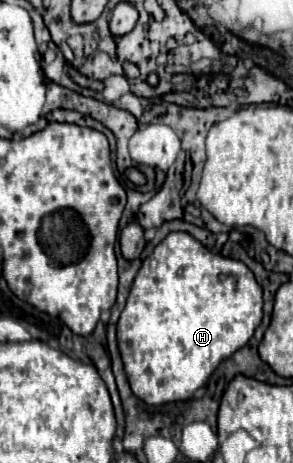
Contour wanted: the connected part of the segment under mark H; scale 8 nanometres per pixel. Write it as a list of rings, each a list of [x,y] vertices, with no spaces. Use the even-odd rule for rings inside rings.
[[[170,232],[154,248],[154,252],[148,258],[144,258],[144,262],[142,262],[142,266],[140,266],[136,278],[134,278],[134,284],[130,288],[130,296],[128,296],[128,302],[124,306],[124,312],[120,314],[120,320],[118,320],[118,348],[120,348],[120,354],[122,354],[124,370],[126,370],[132,392],[138,398],[142,398],[146,404],[166,404],[166,402],[190,400],[194,396],[194,392],[208,382],[208,378],[212,376],[212,372],[218,368],[220,362],[224,362],[236,350],[240,350],[242,346],[248,344],[248,340],[252,338],[252,334],[260,326],[260,322],[262,322],[262,288],[254,280],[254,274],[240,260],[224,258],[220,254],[210,252],[196,238],[192,238],[188,232]]]

